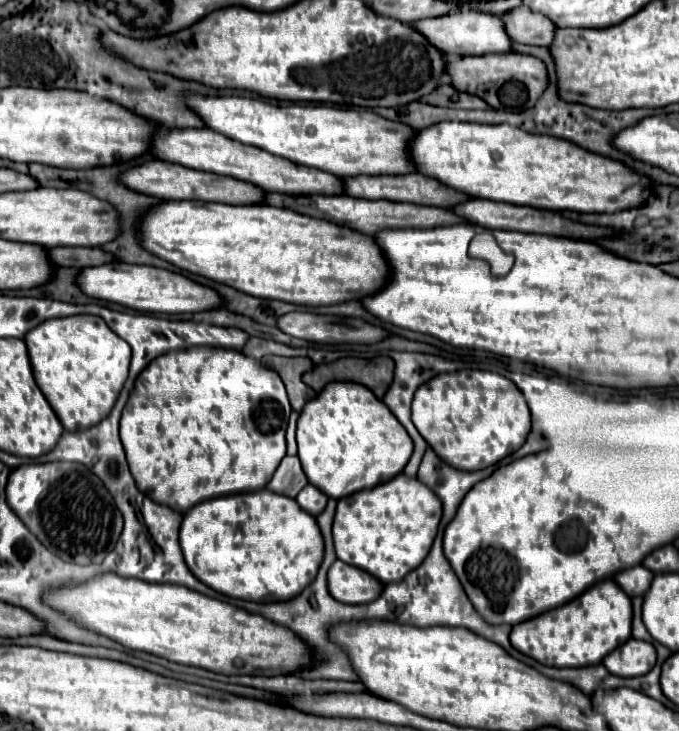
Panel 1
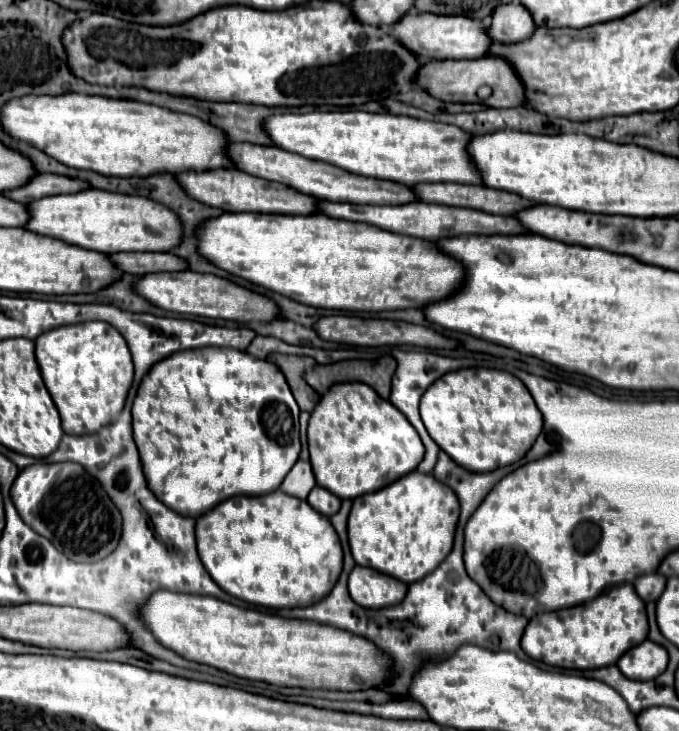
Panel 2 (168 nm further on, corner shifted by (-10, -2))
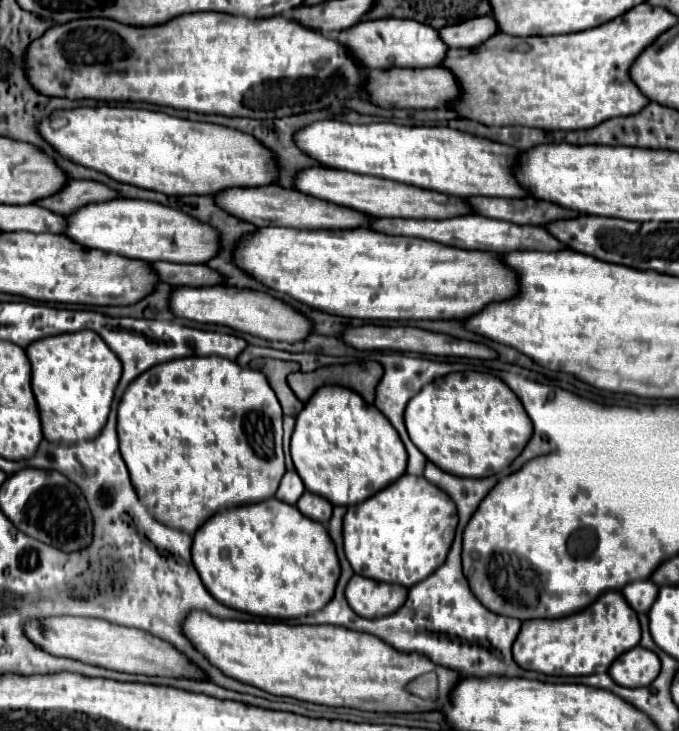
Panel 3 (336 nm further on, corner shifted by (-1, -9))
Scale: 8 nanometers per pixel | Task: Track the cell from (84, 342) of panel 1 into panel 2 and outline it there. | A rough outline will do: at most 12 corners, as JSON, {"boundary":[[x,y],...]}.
{"boundary":[[111,324],[45,332],[35,356],[65,434],[115,422],[133,382]]}

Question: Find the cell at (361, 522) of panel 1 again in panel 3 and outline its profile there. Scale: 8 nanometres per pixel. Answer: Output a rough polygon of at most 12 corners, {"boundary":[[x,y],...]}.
{"boundary":[[402,475],[344,515],[356,575],[412,587],[444,563],[458,515]]}

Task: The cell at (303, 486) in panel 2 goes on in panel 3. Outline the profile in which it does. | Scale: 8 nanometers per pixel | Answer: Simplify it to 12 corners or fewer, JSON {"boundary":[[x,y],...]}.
{"boundary":[[286,471],[276,499],[296,505],[304,487],[296,471]]}

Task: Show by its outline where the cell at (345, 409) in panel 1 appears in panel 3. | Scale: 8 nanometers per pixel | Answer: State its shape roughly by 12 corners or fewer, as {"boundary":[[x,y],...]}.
{"boundary":[[324,385],[296,417],[306,489],[362,503],[406,473],[392,423]]}

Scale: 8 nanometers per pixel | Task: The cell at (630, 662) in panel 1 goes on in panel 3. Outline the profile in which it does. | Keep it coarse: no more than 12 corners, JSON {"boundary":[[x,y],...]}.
{"boundary":[[638,645],[608,673],[622,687],[646,687],[658,677],[658,655]]}

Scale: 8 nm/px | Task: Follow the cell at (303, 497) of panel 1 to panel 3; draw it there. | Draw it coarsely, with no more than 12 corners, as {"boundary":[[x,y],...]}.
{"boundary":[[310,491],[296,507],[310,519],[330,521],[332,503]]}

